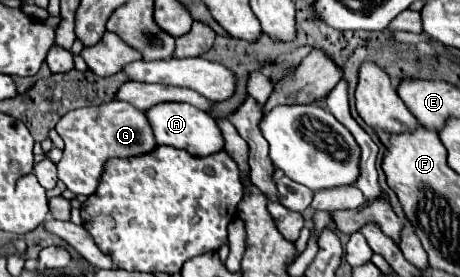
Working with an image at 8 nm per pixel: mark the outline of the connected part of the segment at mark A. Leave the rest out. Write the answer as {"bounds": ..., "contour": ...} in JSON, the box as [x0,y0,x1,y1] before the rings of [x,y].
{"bounds":[146,102,224,156],"contour":[[[160,102],[160,104],[154,104],[152,108],[146,110],[146,118],[152,126],[152,132],[154,132],[154,138],[158,144],[184,148],[194,156],[208,156],[210,152],[218,152],[220,148],[224,148],[224,138],[220,136],[220,130],[216,128],[214,118],[208,112],[198,110],[190,104]]]}

